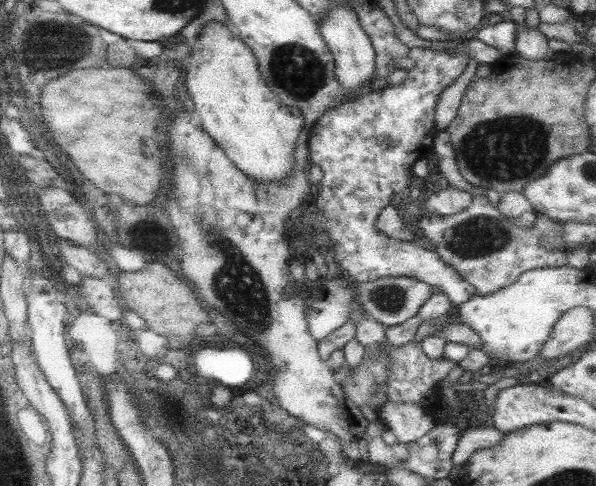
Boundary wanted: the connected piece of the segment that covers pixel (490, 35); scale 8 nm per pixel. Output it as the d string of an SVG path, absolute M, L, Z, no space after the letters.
M509 19L493 25L483 22L476 31L473 31L473 38L487 46L496 48L499 56L506 56L509 55L509 52L514 51L516 27L517 25Z

